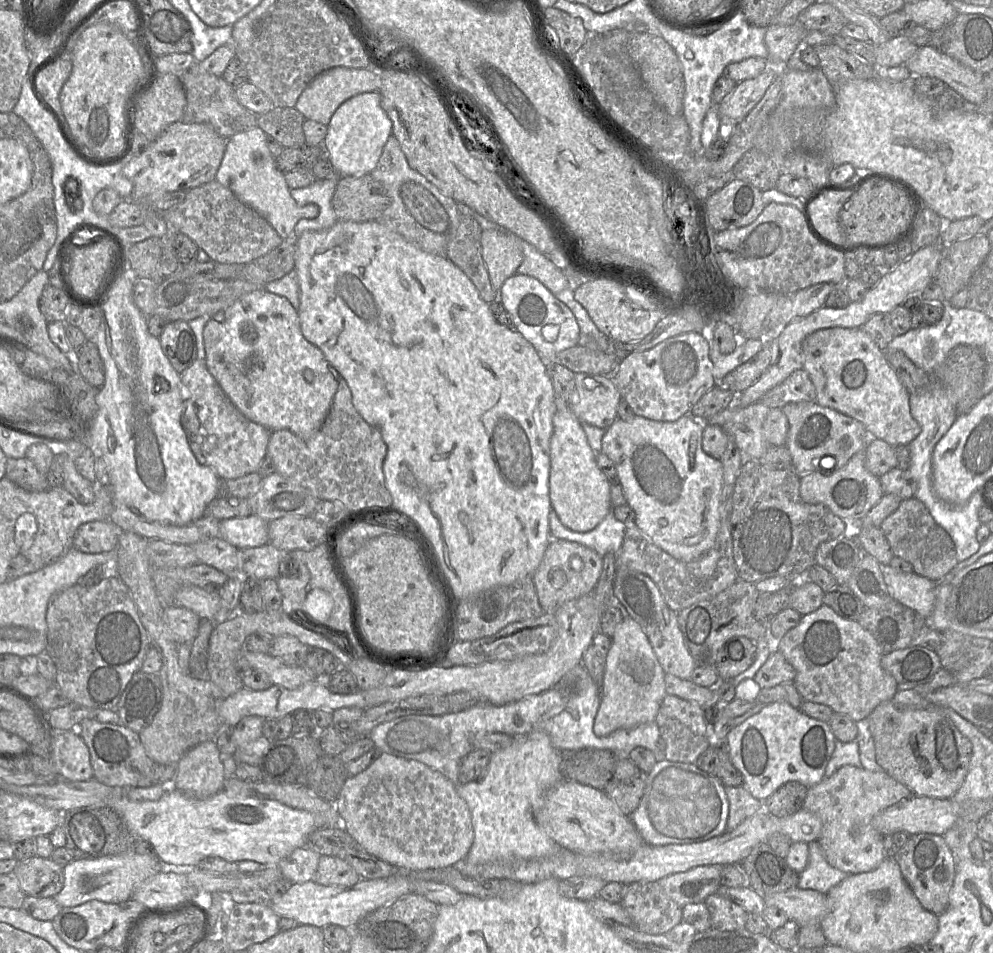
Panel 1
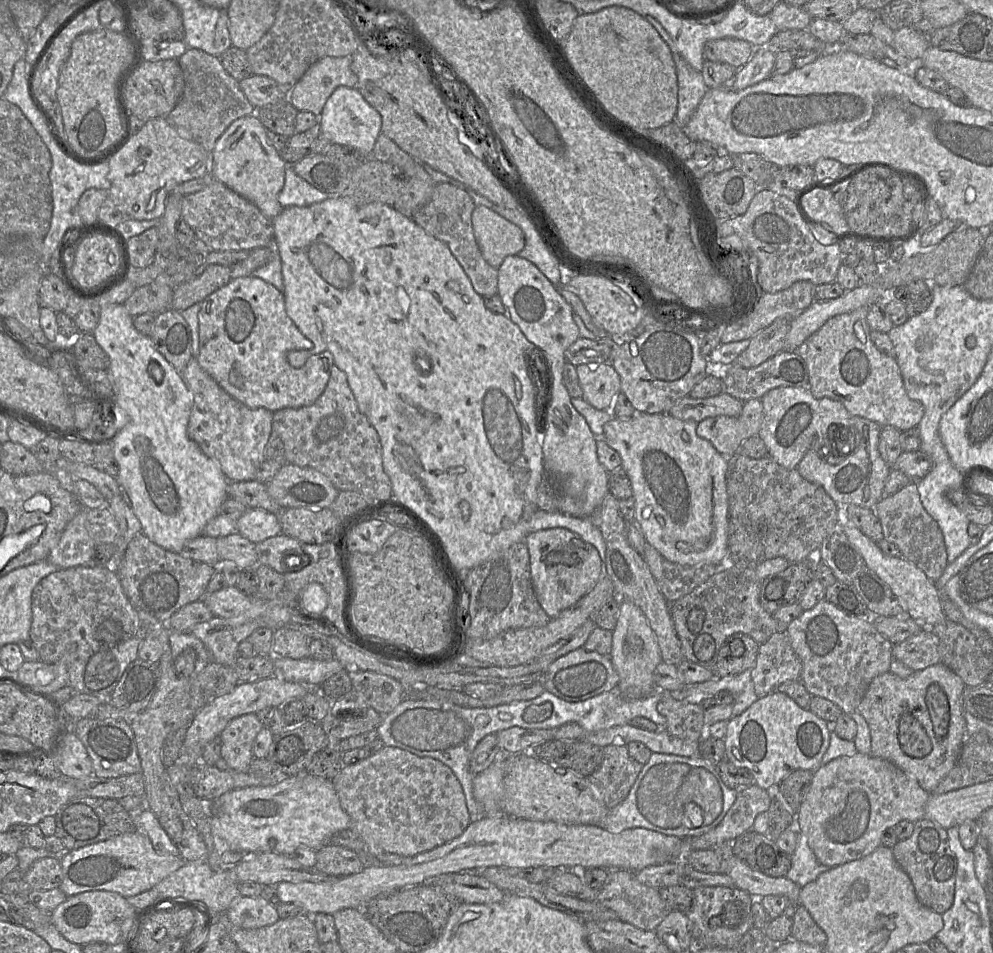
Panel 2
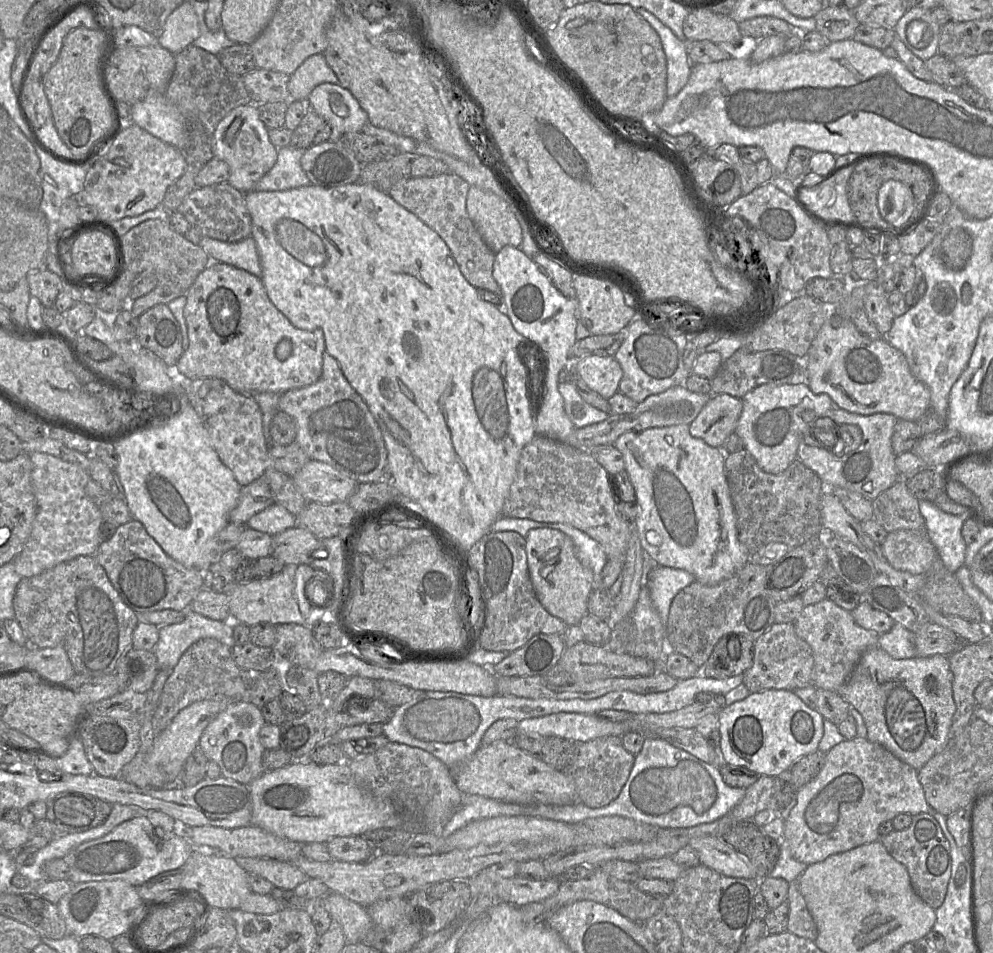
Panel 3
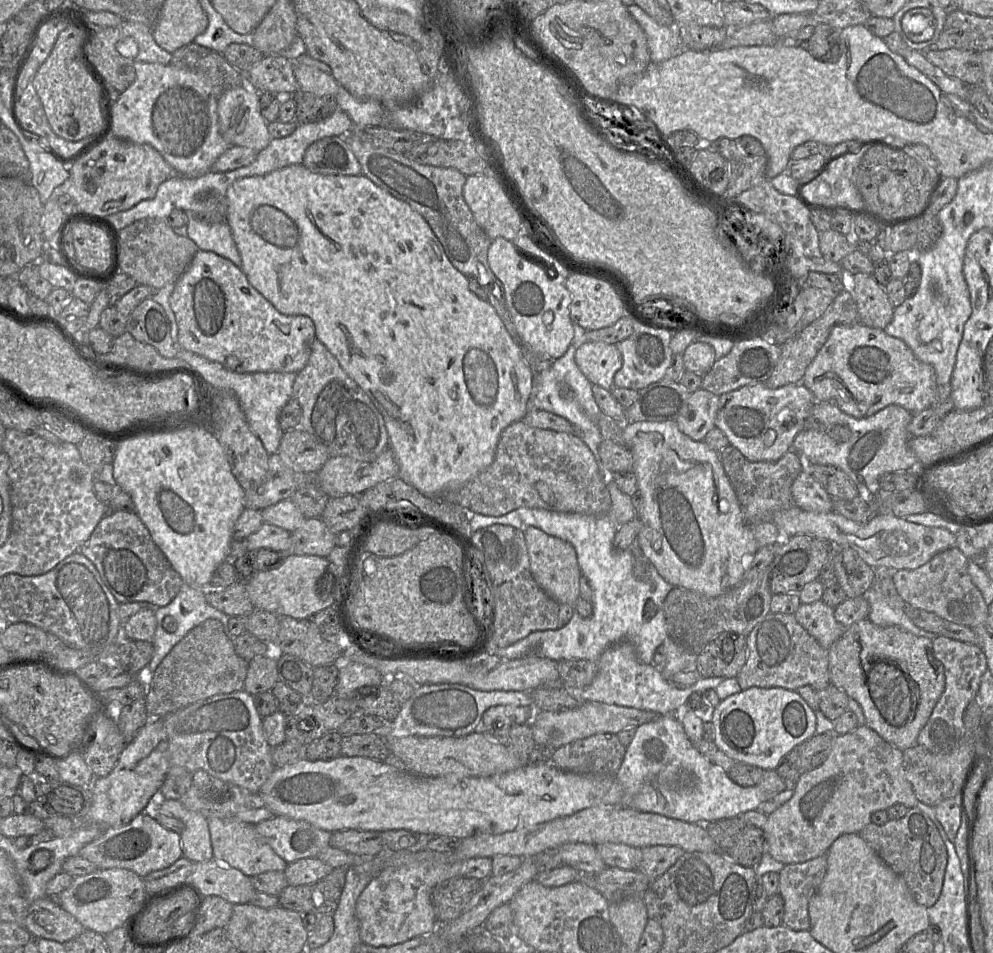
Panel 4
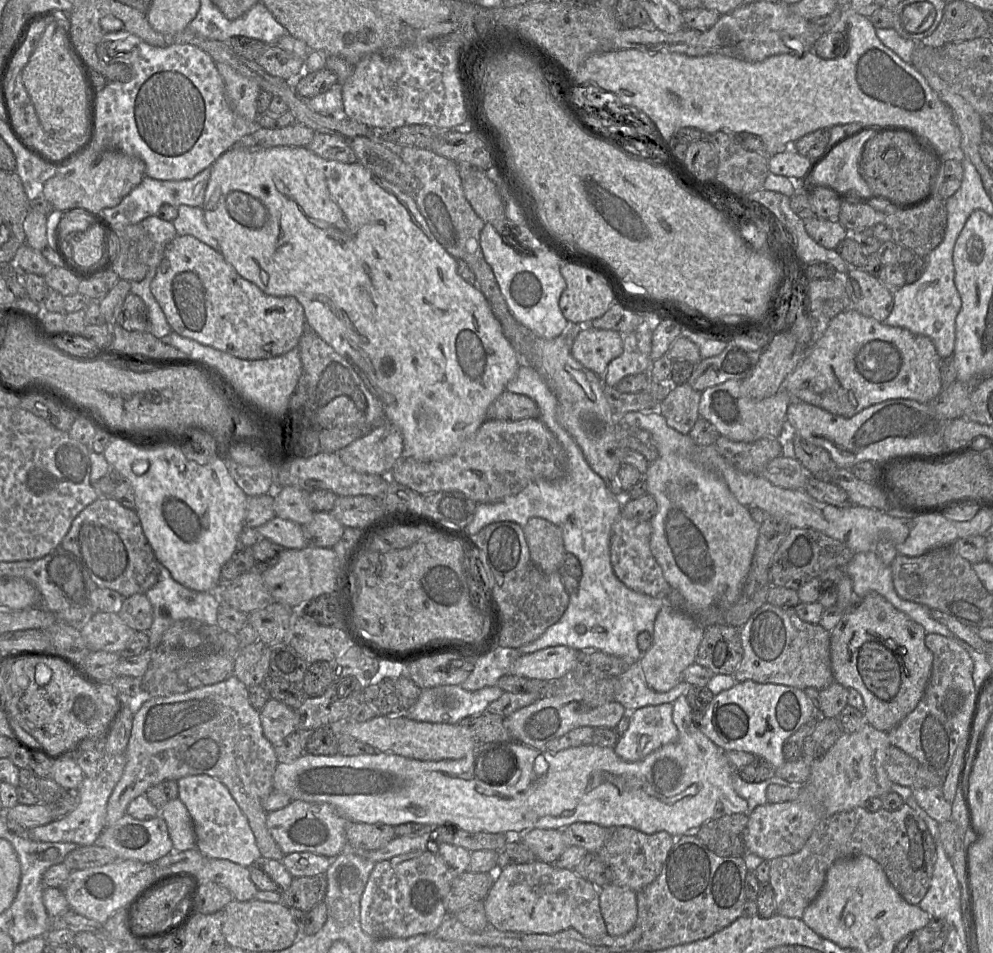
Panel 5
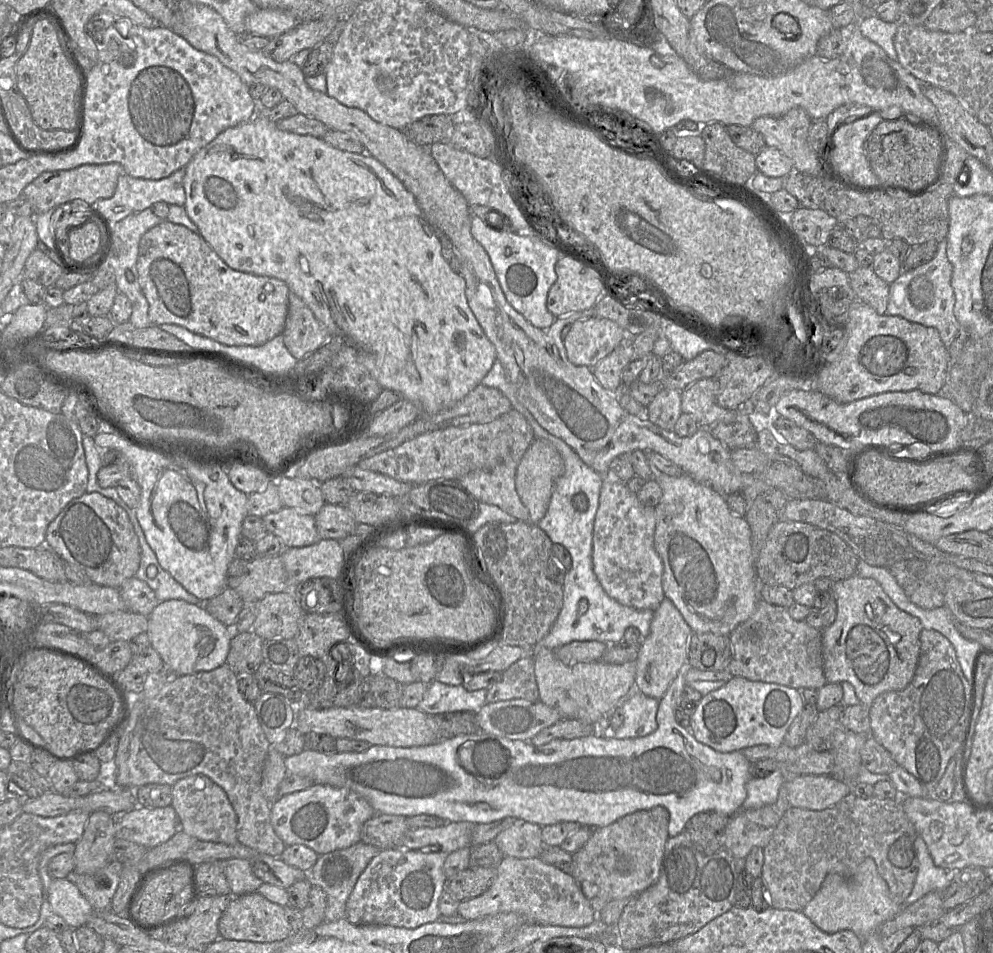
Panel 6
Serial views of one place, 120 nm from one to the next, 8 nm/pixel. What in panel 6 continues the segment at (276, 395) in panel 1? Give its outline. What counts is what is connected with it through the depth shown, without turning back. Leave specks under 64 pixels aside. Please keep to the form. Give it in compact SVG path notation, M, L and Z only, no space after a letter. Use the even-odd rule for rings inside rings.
M163 220L140 239L137 259L139 284L149 303L152 325L177 324L229 346L259 346L282 334L289 304L288 285L281 279L234 270L204 238L181 224Z

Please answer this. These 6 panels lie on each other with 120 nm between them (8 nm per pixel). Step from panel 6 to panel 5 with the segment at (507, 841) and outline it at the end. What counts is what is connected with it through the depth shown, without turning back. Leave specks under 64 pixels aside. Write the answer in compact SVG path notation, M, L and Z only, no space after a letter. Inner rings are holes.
M533 829L518 837L535 855L537 860L548 864L555 863L568 848L561 830Z

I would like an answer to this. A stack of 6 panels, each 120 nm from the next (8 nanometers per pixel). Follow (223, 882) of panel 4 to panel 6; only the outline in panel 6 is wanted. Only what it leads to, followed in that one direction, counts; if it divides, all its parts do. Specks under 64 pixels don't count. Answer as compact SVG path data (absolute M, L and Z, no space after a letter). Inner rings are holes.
M229 858L221 861L221 868L228 881L232 896L257 892L263 883L253 873L250 860Z

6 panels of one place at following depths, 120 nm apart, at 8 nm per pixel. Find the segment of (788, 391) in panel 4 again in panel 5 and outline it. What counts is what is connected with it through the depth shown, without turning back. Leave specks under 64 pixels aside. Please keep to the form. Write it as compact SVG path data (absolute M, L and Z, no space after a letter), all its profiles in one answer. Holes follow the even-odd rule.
M728 380L701 392L698 411L720 435L737 442L753 442L763 437L778 438L786 431L787 408L791 402L790 394L782 388L771 397L752 400L741 394L740 381Z

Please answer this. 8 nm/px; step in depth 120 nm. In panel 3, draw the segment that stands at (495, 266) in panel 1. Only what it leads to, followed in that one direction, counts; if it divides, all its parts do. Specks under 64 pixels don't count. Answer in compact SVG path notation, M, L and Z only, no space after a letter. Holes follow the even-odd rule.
M470 186L466 209L475 228L494 254L505 246L518 248L521 245L522 229L515 210L506 199Z

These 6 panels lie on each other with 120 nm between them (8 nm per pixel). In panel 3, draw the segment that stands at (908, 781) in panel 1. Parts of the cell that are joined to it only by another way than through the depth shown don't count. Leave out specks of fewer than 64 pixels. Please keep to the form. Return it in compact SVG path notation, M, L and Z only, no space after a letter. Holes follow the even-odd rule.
M879 646L868 649L838 693L861 714L867 738L915 770L940 753L950 738L956 710L948 656L894 659Z

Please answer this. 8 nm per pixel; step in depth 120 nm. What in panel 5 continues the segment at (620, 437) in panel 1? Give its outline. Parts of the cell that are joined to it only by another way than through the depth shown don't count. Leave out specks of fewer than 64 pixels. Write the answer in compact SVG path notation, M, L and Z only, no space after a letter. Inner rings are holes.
M658 410L649 413L628 412L622 416L622 423L630 429L647 431L658 451L657 459L649 463L642 476L646 492L653 496L657 504L657 511L650 520L652 555L660 565L670 588L684 598L689 611L687 613L703 627L722 624L725 610L738 600L750 571L759 536L759 524L753 520L748 507L738 502L715 472L692 459L696 446L694 441L689 435L683 435L669 427Z

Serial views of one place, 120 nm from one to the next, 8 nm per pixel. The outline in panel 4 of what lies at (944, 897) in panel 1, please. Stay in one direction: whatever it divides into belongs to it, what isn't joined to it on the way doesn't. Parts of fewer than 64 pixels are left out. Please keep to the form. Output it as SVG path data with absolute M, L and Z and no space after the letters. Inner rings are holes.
M909 808L906 815L883 825L873 822L859 832L860 837L906 882L915 901L929 908L938 900L947 866L947 849L932 820L919 808Z

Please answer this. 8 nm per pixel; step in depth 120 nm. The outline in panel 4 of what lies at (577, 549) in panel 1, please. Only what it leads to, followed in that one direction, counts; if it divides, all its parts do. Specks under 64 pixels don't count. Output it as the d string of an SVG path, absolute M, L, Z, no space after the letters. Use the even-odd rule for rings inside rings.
M536 527L524 532L531 574L539 587L556 601L570 606L580 598L581 570L574 548L559 537L550 535Z

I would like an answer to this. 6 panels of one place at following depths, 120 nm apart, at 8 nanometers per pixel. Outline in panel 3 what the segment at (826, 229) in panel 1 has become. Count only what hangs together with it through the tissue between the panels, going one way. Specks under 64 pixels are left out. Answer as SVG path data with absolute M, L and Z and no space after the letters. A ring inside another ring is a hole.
M848 167L804 193L809 210L831 224L852 224L855 216L848 197L848 181L854 169Z

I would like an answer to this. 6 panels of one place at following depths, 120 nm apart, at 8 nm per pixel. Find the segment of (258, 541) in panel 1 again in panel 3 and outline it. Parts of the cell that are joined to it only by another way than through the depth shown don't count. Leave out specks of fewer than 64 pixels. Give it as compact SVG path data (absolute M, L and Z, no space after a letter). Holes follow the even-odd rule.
M273 504L253 515L246 527L274 536L297 526L297 517L281 505Z

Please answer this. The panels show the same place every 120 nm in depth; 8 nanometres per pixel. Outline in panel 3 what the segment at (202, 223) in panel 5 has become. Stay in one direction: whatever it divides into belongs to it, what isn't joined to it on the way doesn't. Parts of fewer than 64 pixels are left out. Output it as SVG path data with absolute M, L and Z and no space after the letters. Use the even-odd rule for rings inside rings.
M202 236L199 246L211 261L232 265L260 278L262 272L260 258L251 236L232 243Z

